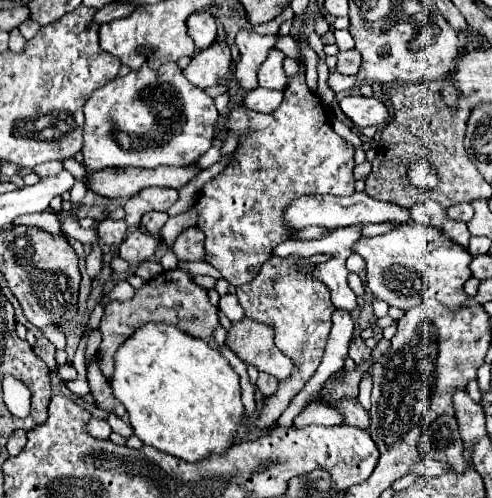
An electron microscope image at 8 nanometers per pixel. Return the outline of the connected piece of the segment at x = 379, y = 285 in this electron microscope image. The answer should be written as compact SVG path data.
M410 220L386 234L360 238L354 244L354 252L360 254L366 262L368 290L374 298L384 300L388 306L410 310L418 306L424 296L432 296L450 308L460 308L466 302L464 282L472 276L468 268L472 256L466 248L454 244L450 238L446 238L444 232L436 228Z

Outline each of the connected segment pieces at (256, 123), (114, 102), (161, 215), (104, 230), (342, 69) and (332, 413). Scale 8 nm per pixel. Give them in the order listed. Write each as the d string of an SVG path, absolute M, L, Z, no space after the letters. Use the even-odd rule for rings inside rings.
M298 60L298 74L288 78L284 88L284 100L278 110L270 114L260 114L244 104L234 104L230 108L224 128L238 138L238 148L230 164L210 182L206 182L194 204L198 212L198 228L204 232L206 240L206 262L220 270L222 278L232 286L242 286L254 280L262 264L272 256L274 248L290 240L294 228L284 220L284 210L300 194L354 194L354 146L338 136L320 104L320 98L308 90L304 80L304 64Z
M162 64L158 70L142 66L138 72L114 78L110 84L98 88L84 104L84 166L88 172L102 168L158 168L158 166L188 166L198 156L202 156L214 138L214 126L218 122L218 112L214 100L182 76L176 64Z
M148 212L148 214L142 218L140 224L144 226L144 230L146 230L150 236L162 240L160 230L162 230L162 226L166 224L166 220L168 220L168 214L166 214L166 212Z
M104 218L96 226L96 232L104 244L120 244L126 238L126 230L128 226L124 220L112 220L112 218Z
M350 50L350 52L338 52L338 64L336 64L336 72L340 74L348 74L354 76L360 70L360 62L362 56L358 56L358 50Z
M312 402L308 404L294 420L294 426L308 426L308 424L322 424L322 426L334 426L334 424L342 424L344 422L344 416L334 410L334 408L328 408L328 406L322 406L318 402Z

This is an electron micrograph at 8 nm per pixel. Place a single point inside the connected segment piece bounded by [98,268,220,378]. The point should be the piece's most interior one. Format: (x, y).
(172, 297)

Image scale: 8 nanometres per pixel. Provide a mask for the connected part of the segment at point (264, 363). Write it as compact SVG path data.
M242 318L238 322L232 322L232 328L226 334L226 346L246 364L254 366L258 372L266 372L276 376L278 380L284 380L290 376L290 358L282 356L282 352L274 344L272 332L266 332L266 328L272 328L270 324L260 324L250 318Z

